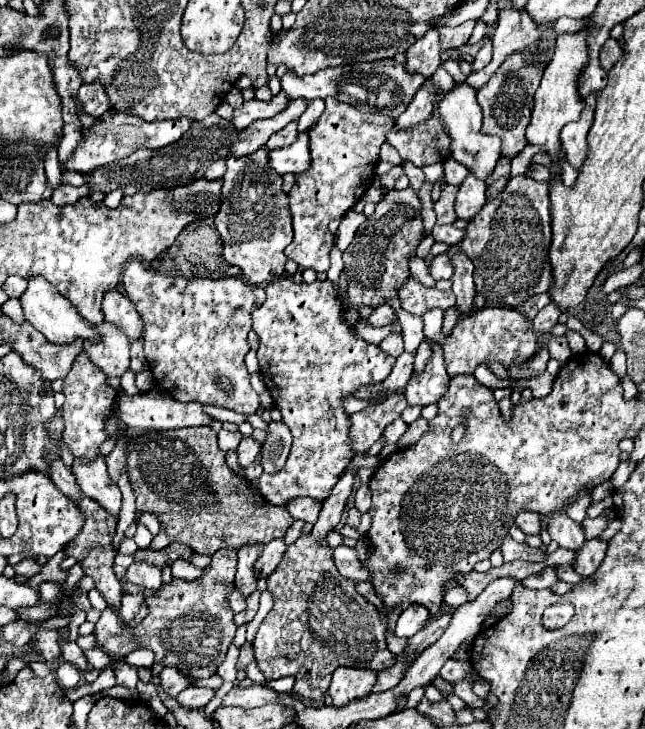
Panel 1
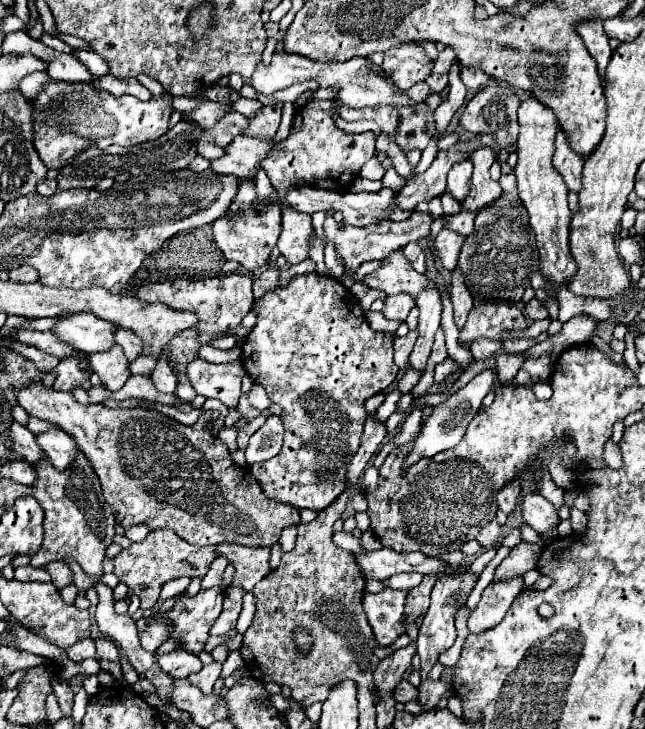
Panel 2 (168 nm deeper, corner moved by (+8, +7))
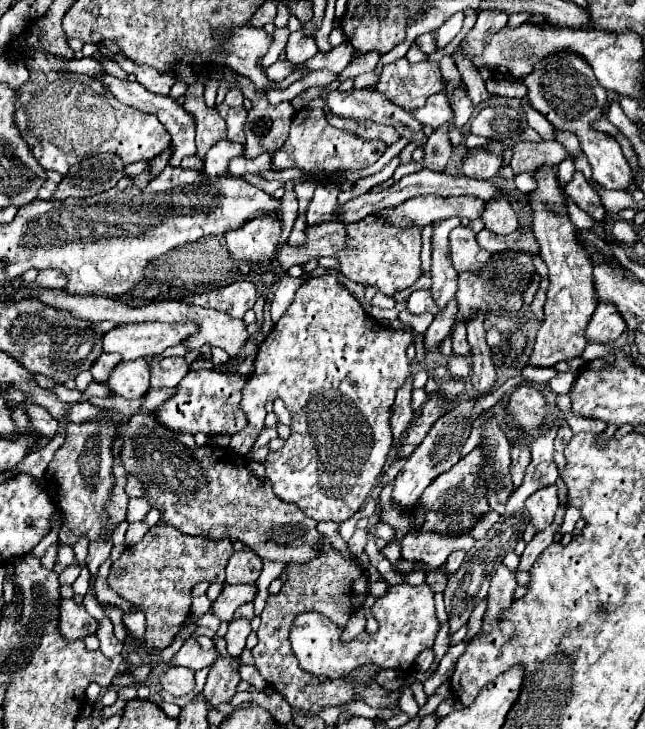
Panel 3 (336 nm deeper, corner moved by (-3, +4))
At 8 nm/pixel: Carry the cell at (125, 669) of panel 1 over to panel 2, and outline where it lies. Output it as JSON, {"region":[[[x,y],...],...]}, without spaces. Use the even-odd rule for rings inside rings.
{"region":[[[96,638],[96,650],[98,650],[98,656],[100,656],[102,660],[120,662],[120,652],[118,652],[116,644],[112,644],[112,642],[106,640],[106,638]]]}

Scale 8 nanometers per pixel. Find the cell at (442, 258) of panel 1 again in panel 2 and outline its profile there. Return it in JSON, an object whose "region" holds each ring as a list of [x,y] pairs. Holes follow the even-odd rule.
{"region":[[[440,230],[440,234],[434,238],[434,252],[436,256],[440,258],[442,266],[446,270],[454,270],[456,264],[458,264],[458,254],[460,254],[460,248],[462,248],[462,242],[464,238],[456,232],[450,232],[450,230]]]}

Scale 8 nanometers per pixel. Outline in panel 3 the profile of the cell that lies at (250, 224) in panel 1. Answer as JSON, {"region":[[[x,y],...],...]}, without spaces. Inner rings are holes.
{"region":[[[277,217],[253,219],[239,231],[229,231],[225,239],[235,259],[265,263],[275,259],[275,251],[281,245],[281,223]]]}

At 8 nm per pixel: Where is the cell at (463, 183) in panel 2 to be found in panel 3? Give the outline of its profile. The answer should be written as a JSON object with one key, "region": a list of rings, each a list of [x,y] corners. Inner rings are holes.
{"region":[[[479,149],[479,151],[473,151],[465,157],[463,175],[471,177],[471,179],[485,179],[487,181],[497,175],[501,163],[503,163],[501,155],[495,155],[493,151],[487,151],[487,149]]]}

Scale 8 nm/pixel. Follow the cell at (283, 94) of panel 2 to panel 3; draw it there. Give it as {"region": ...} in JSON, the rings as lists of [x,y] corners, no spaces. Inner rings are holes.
{"region":[[[375,71],[372,72],[367,72],[361,75],[358,75],[355,79],[354,82],[356,84],[357,89],[362,89],[362,88],[371,88],[376,85],[376,83],[379,80],[379,75]]]}

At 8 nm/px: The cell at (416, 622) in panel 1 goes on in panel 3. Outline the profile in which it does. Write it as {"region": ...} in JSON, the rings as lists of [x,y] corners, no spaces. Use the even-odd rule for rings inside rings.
{"region":[[[457,549],[457,551],[453,551],[451,555],[449,555],[449,559],[447,559],[447,569],[449,569],[449,573],[455,573],[459,567],[461,567],[461,563],[463,563],[463,557],[465,557],[465,551],[463,549]]]}

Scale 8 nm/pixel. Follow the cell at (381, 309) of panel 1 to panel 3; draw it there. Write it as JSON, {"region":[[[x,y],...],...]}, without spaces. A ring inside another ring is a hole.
{"region":[[[413,291],[407,299],[407,309],[411,313],[423,313],[423,311],[431,311],[433,315],[439,313],[439,307],[435,307],[435,301],[431,299],[431,291]]]}

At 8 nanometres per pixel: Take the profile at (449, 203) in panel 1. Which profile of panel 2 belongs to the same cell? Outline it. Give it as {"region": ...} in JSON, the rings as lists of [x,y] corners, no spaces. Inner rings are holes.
{"region":[[[414,212],[408,220],[404,222],[380,222],[380,224],[372,224],[372,226],[364,226],[364,228],[356,228],[356,226],[346,226],[346,228],[340,228],[340,224],[328,216],[326,222],[324,222],[324,232],[326,232],[326,238],[330,242],[336,244],[336,248],[340,250],[344,262],[346,262],[346,268],[350,272],[356,272],[356,268],[362,264],[362,262],[368,262],[368,260],[382,260],[384,256],[390,256],[392,250],[398,250],[402,246],[406,246],[408,242],[416,242],[418,238],[422,236],[428,236],[430,234],[430,226],[432,226],[434,218],[430,212]]]}

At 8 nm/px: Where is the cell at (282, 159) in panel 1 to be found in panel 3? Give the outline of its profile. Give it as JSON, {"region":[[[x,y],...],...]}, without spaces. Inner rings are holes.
{"region":[[[225,139],[215,143],[215,147],[211,147],[207,151],[207,155],[203,157],[203,163],[205,163],[203,171],[205,171],[205,175],[209,179],[215,179],[223,171],[227,171],[229,159],[233,159],[237,155],[243,155],[243,145],[233,143],[233,141],[225,141]]]}

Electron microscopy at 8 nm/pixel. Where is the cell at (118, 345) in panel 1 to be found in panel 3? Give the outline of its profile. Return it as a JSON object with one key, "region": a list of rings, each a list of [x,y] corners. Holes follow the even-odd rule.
{"region":[[[145,359],[121,361],[109,377],[109,387],[115,395],[121,395],[125,399],[139,399],[147,393],[149,379],[151,375]]]}

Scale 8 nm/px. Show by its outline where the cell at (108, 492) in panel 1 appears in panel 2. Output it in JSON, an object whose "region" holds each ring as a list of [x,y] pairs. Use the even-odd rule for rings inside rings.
{"region":[[[48,430],[48,432],[38,434],[36,438],[38,438],[40,448],[48,454],[50,462],[54,464],[54,468],[60,472],[64,472],[64,468],[70,468],[72,460],[76,460],[78,456],[78,444],[66,432]]]}

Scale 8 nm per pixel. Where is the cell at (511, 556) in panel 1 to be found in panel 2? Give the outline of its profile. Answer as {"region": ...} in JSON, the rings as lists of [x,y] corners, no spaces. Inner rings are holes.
{"region":[[[490,522],[490,524],[486,524],[486,526],[480,530],[480,534],[478,534],[476,540],[478,540],[484,548],[488,548],[488,546],[494,546],[494,544],[500,542],[500,534],[502,534],[500,524],[498,524],[498,522]]]}

